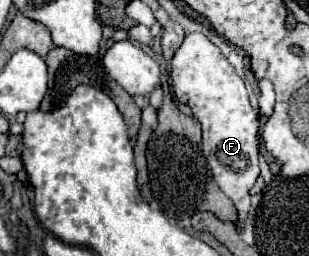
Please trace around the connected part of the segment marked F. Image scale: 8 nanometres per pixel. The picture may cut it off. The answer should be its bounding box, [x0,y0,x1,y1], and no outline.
[171,33,259,221]

